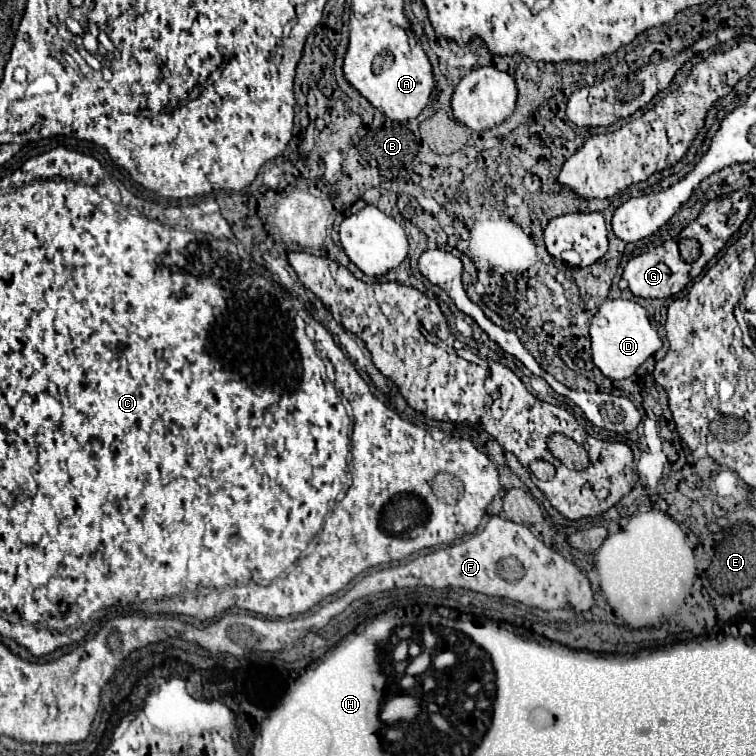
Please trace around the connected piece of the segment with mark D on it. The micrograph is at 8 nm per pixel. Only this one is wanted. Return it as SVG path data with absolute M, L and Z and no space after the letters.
M623 298L605 300L597 308L597 314L591 320L589 336L595 366L613 380L629 378L649 356L653 356L661 348L661 338L651 326L647 310L641 304Z

